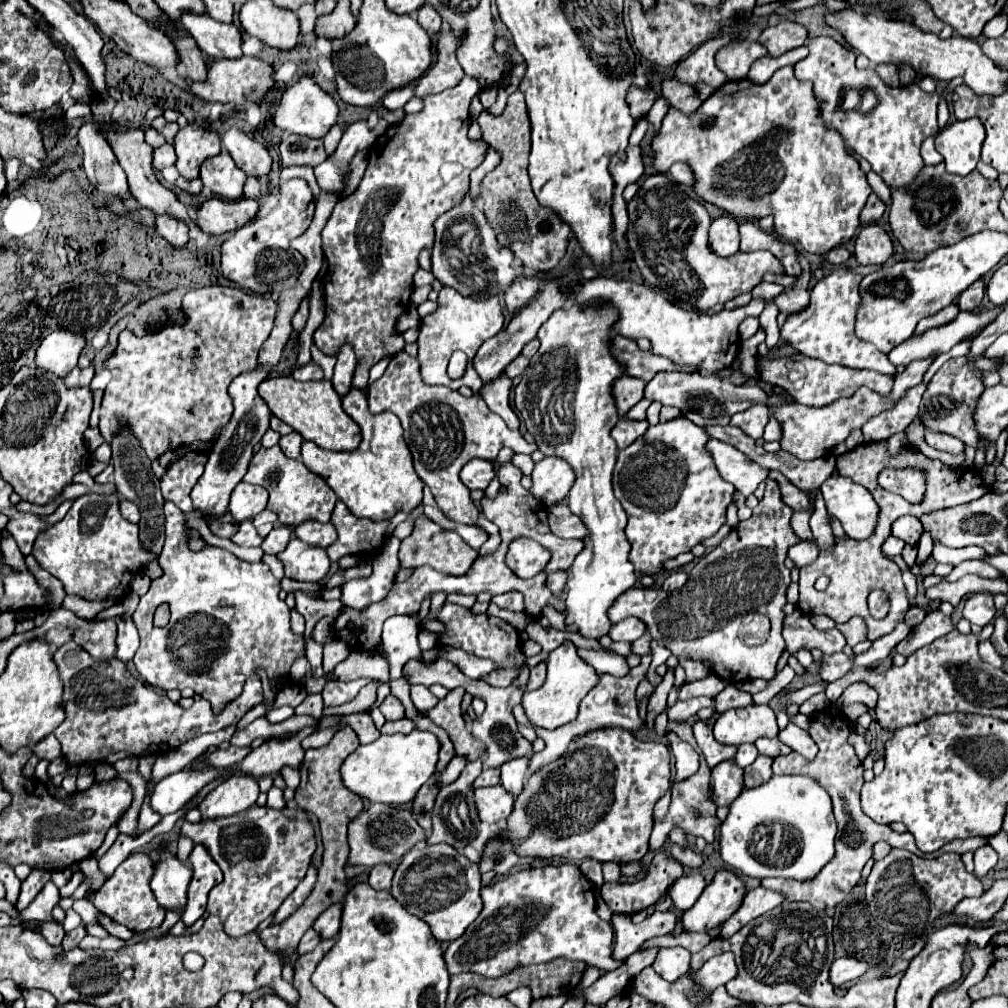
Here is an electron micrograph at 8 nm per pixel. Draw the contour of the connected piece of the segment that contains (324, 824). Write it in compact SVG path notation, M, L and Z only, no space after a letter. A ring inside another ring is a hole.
M344 727L332 737L332 741L328 745L324 745L320 749L306 751L304 761L300 765L302 779L300 779L300 785L296 789L294 801L298 803L298 807L302 807L304 811L310 811L318 817L322 843L324 843L324 855L322 855L322 865L318 867L318 879L314 883L314 889L304 899L304 903L288 919L284 919L282 923L268 925L260 933L260 937L264 937L264 945L268 945L268 949L280 949L280 953L284 953L286 963L290 963L290 955L296 951L300 937L306 933L308 927L312 927L312 923L318 919L318 915L324 909L328 909L330 905L342 903L344 895L348 893L348 881L346 881L346 873L344 873L344 867L348 861L346 831L348 831L348 823L364 809L364 805L362 805L360 795L356 795L344 787L342 777L340 777L340 765L358 745L360 743L358 743L354 729Z

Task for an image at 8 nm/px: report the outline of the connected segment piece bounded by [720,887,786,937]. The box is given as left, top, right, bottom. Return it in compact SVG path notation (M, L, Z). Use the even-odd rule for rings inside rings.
M756 887L746 893L740 909L722 925L722 935L720 937L732 937L736 931L740 931L746 923L752 919L776 909L778 905L784 903L784 895L778 891L770 891L764 887Z

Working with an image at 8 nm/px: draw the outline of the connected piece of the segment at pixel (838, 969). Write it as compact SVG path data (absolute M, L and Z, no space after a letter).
M842 957L842 959L836 959L832 963L832 969L830 969L830 981L840 987L848 981L854 981L858 977L862 977L866 971L870 969L868 963L864 961L858 961L854 957Z

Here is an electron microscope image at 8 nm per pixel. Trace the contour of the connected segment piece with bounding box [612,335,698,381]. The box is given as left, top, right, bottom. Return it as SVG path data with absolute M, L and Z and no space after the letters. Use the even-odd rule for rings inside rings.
M616 335L612 341L612 353L614 357L626 367L626 373L632 377L640 377L644 381L650 381L656 373L662 371L682 371L682 373L696 373L698 367L692 365L678 365L666 357L654 355L650 351L640 351L636 341Z

